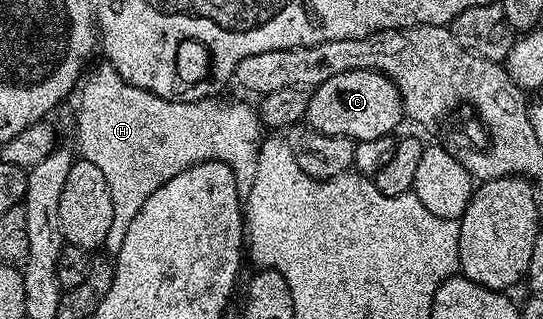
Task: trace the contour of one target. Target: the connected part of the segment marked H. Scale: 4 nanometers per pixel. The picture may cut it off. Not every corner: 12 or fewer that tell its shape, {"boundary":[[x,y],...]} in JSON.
{"boundary":[[112,64],[78,93],[78,155],[113,198],[119,255],[153,190],[210,160],[240,197],[265,139],[252,105],[166,100]]}

